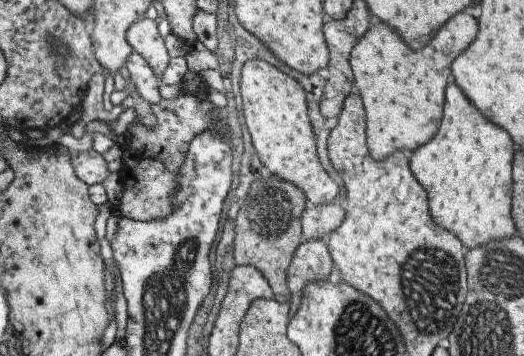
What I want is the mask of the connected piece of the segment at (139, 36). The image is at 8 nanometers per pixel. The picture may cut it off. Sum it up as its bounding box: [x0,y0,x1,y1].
[125,17,170,79]

